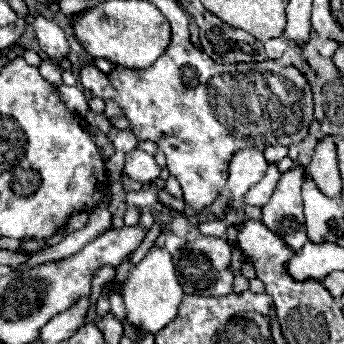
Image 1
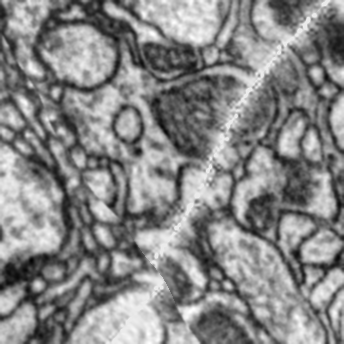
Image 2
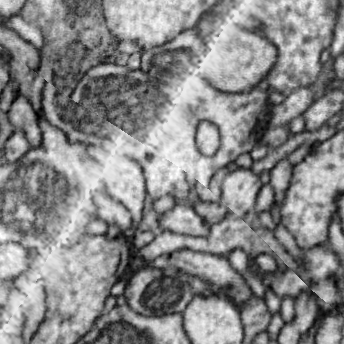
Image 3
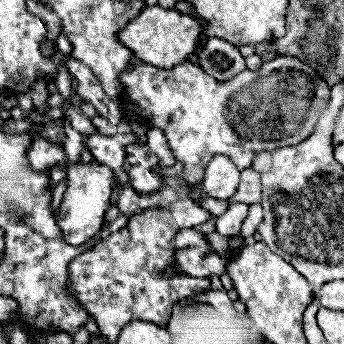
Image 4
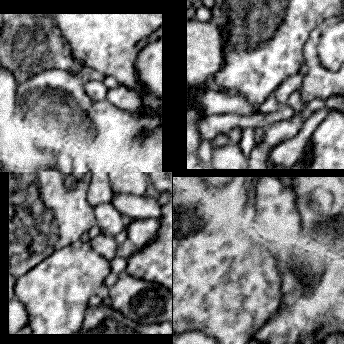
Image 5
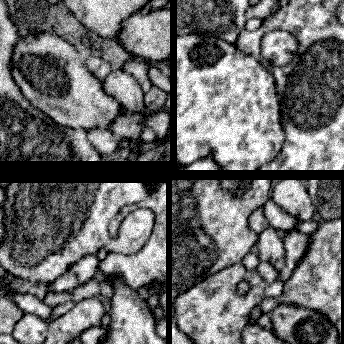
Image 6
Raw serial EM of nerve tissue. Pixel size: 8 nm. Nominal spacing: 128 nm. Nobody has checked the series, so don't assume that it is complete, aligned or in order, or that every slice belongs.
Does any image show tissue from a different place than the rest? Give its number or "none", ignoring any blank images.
none

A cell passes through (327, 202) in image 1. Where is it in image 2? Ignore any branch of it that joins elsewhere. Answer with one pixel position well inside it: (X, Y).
(294, 228)

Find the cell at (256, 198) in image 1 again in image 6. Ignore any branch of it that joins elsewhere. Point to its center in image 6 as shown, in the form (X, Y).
(269, 248)

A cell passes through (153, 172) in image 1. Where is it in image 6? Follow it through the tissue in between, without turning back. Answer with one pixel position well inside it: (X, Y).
(29, 330)

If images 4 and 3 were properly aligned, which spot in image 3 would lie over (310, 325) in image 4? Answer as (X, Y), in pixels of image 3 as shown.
(32, 320)

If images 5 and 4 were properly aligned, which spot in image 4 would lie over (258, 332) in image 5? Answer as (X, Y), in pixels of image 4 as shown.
(85, 330)

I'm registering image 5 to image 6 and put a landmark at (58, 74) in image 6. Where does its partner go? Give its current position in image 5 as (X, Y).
(55, 103)

